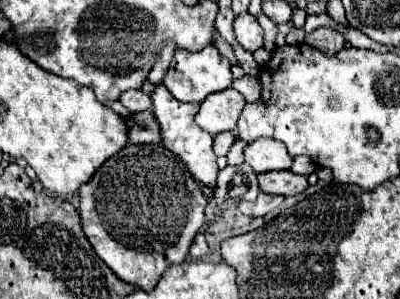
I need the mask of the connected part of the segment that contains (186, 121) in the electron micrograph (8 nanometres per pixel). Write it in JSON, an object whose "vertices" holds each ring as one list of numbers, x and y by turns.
{"vertices":[[157,85,151,99,153,99,153,115,161,127,163,147,175,153,185,163,187,171,195,177,195,181,199,181,209,189,215,189,215,181,219,175,219,167,215,163,217,155,213,153,213,137,195,123,195,113,199,111,199,105,187,105,175,101,175,97,171,97,171,93,167,93,163,85]]}

